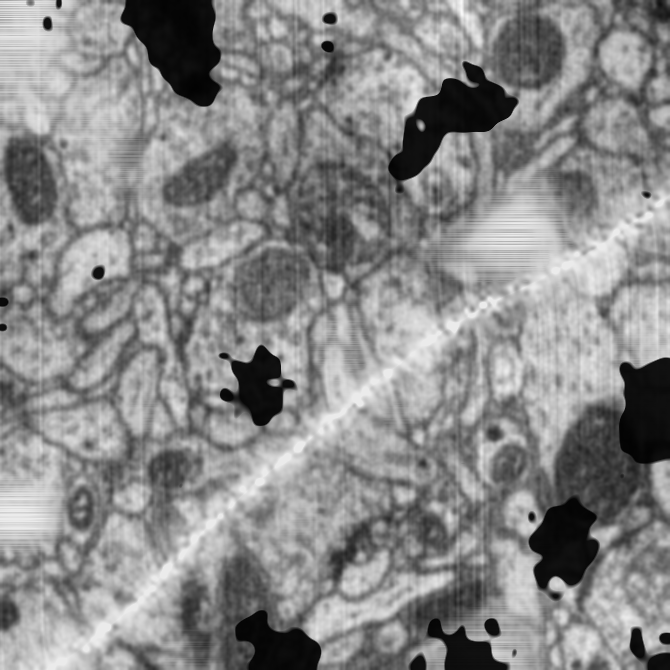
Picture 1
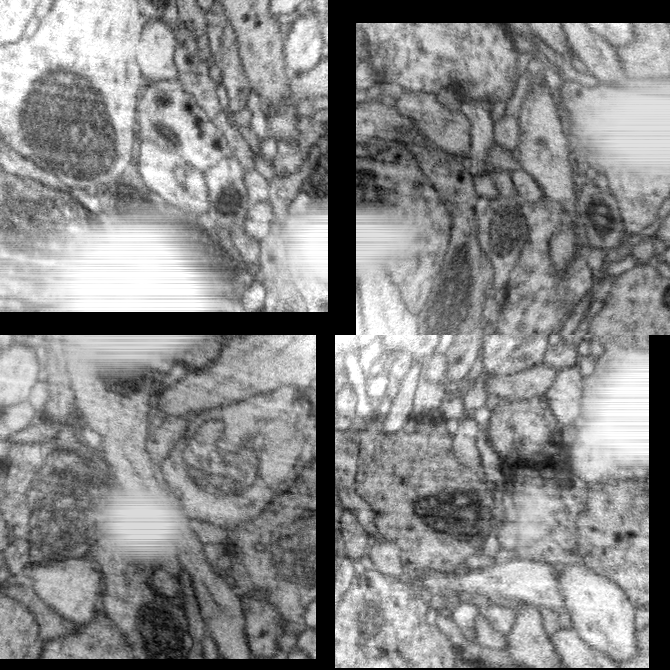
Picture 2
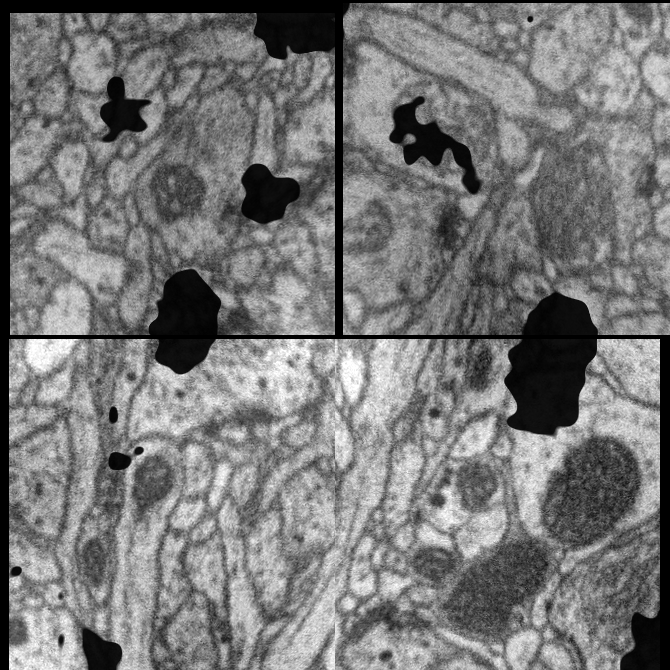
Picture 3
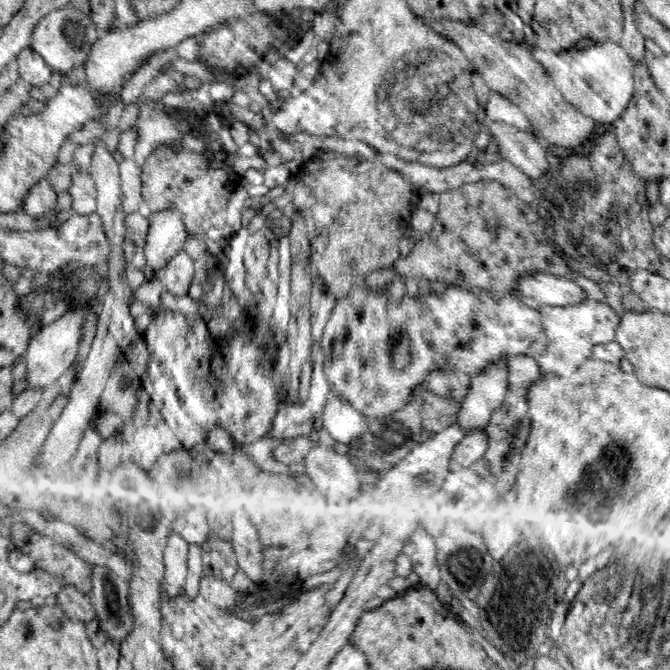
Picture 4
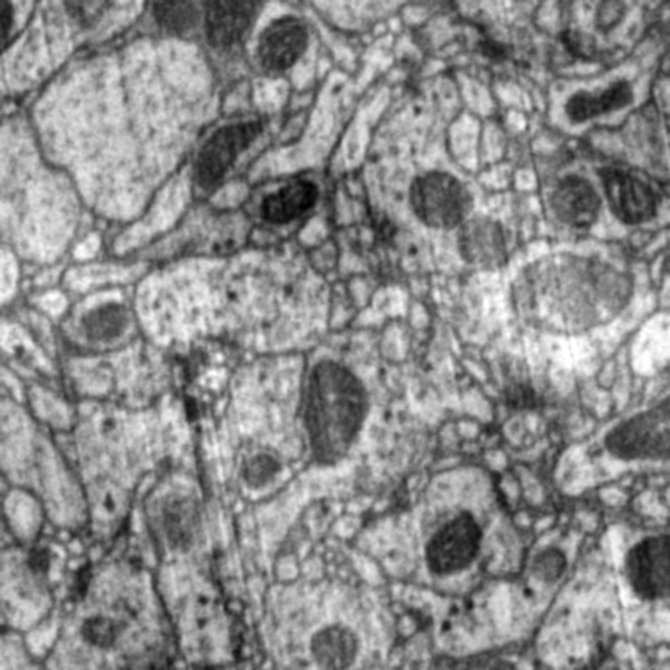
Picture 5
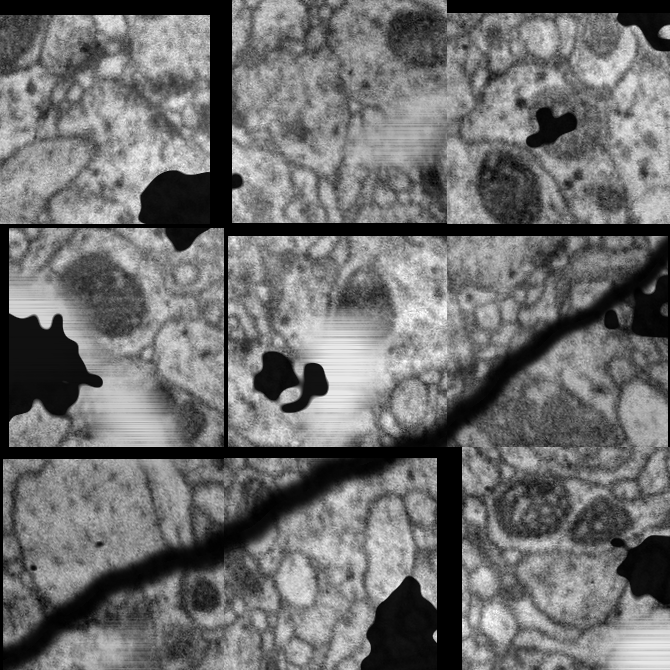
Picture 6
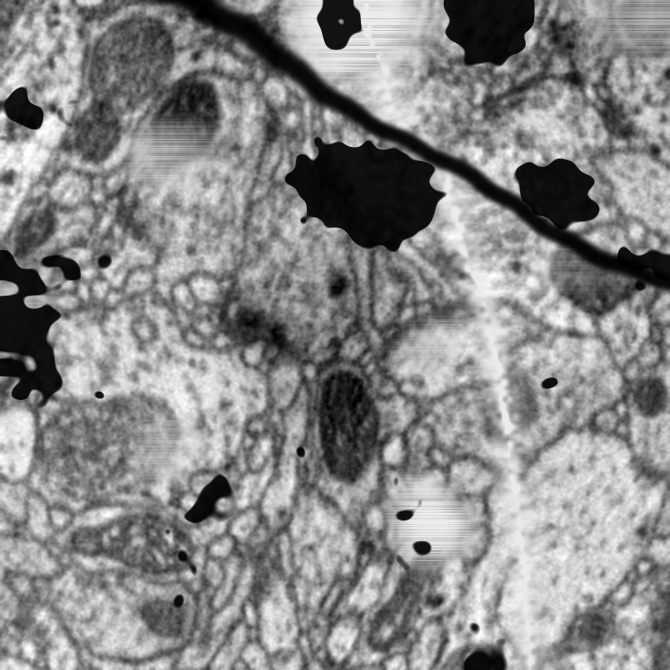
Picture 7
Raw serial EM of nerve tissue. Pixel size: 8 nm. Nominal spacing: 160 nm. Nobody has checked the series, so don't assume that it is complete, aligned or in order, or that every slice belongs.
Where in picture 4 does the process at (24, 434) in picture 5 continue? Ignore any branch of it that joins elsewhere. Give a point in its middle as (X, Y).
(506, 67)

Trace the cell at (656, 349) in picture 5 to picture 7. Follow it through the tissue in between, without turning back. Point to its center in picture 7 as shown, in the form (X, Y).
(10, 437)

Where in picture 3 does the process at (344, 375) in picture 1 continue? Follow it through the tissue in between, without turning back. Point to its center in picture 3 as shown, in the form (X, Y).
(339, 441)

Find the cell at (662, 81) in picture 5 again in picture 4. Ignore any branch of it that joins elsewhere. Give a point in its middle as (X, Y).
(76, 605)

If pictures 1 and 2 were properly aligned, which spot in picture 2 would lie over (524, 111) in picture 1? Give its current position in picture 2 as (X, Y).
(125, 426)

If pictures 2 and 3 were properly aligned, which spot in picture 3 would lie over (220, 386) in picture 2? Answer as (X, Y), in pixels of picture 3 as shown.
(432, 60)

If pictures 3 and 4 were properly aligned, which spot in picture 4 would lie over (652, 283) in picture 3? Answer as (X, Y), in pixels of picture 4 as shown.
(661, 277)

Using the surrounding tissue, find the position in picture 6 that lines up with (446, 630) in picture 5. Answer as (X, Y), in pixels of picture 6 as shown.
(520, 105)

